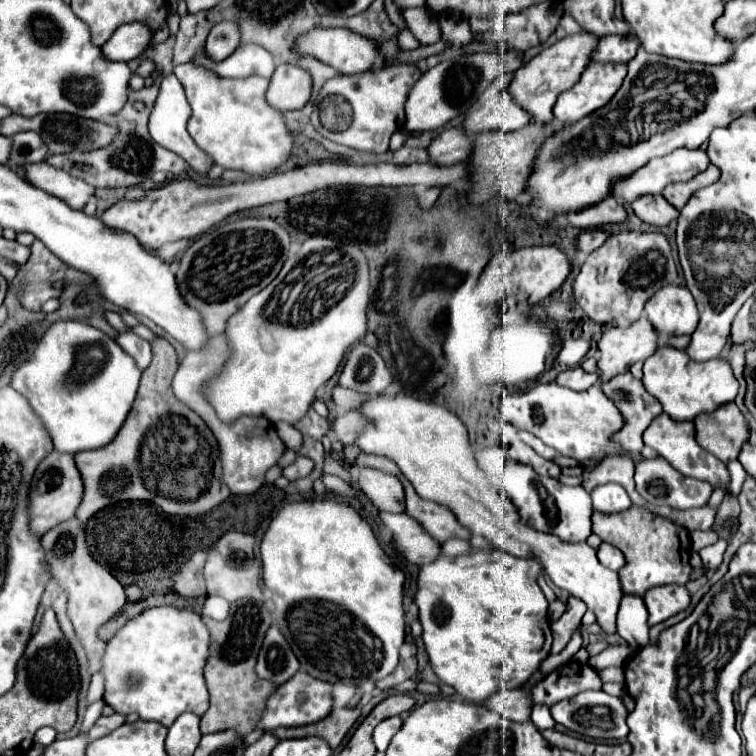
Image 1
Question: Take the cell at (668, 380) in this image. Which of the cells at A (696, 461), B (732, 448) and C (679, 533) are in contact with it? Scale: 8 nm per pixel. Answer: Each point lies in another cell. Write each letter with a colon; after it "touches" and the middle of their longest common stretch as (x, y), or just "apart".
A: touches (675, 420)
B: touches (712, 412)
C: apart

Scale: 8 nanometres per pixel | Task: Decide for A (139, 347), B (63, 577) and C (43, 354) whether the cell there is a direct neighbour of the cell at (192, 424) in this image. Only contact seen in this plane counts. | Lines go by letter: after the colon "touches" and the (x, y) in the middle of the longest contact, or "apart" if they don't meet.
A: touches (151, 358)
B: touches (79, 520)
C: touches (122, 423)

